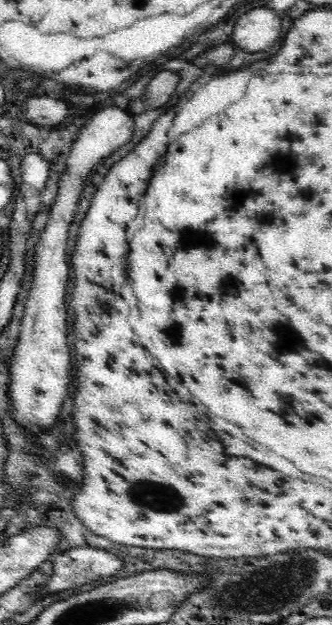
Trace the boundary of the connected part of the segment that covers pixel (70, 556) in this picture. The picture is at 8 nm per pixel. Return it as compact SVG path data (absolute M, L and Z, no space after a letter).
M93 545L77 546L53 556L53 575L44 587L44 595L64 591L72 593L81 583L115 575L123 563L115 553Z

